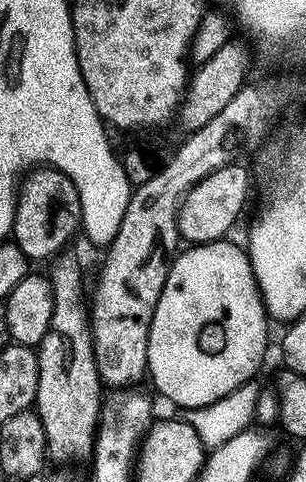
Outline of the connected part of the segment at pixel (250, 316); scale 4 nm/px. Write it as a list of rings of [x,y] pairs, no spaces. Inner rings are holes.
[[[228,241],[192,244],[175,255],[150,324],[150,382],[152,378],[157,392],[184,410],[214,404],[214,400],[222,400],[222,396],[234,392],[234,388],[243,382],[253,381],[257,377],[256,369],[263,364],[264,353],[268,350],[270,318],[256,286],[252,261],[248,259],[247,249],[243,245],[235,246]]]

